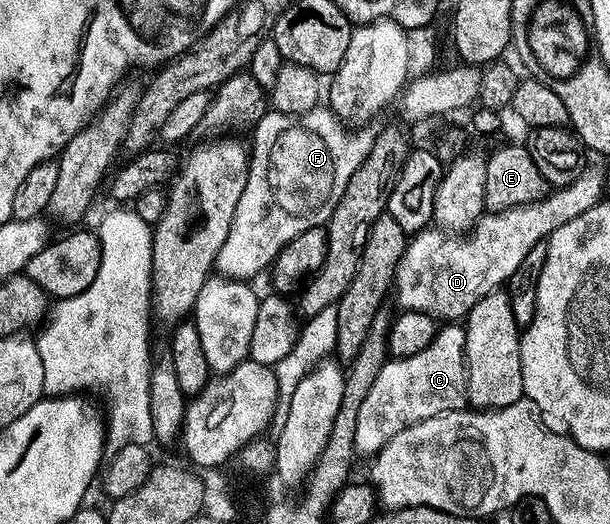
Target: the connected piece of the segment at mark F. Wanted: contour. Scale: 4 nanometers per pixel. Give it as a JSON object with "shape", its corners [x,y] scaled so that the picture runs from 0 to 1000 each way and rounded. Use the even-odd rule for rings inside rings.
{"shape":[[[530,200],[520,202],[513,210],[502,212],[497,218],[464,218],[449,208],[433,218],[428,231],[425,231],[411,250],[415,269],[408,273],[410,303],[405,349],[398,370],[389,385],[389,399],[385,399],[385,410],[382,410],[382,422],[369,464],[366,464],[354,489],[351,508],[354,519],[367,531],[397,532],[400,536],[415,532],[415,527],[430,515],[433,519],[444,502],[449,500],[452,489],[459,483],[459,475],[477,460],[480,452],[487,452],[492,445],[500,445],[502,437],[531,431],[534,424],[543,418],[546,399],[552,395],[552,385],[556,385],[557,378],[564,372],[566,359],[577,342],[579,330],[597,311],[598,300],[605,296],[605,288],[610,284],[611,269],[618,254],[615,246],[610,248],[608,244],[611,242],[595,239],[580,246],[570,246],[566,235],[551,223],[539,206]]]}

